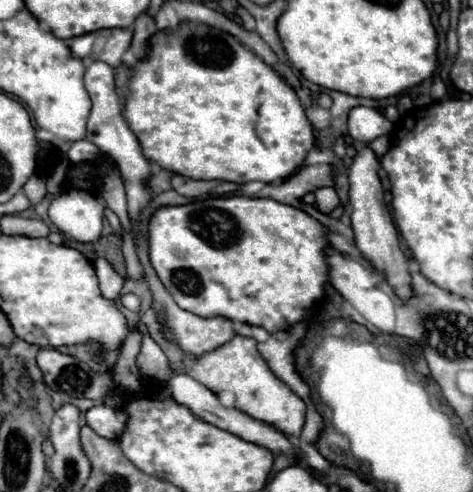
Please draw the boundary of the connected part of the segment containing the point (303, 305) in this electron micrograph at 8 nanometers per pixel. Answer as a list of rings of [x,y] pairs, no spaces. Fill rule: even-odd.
[[[210,197],[180,207],[162,207],[154,213],[148,227],[150,263],[174,301],[200,317],[228,317],[248,325],[264,327],[278,333],[307,319],[307,309],[320,303],[326,293],[328,265],[324,265],[324,249],[328,249],[328,229],[308,213],[278,203],[274,199]]]

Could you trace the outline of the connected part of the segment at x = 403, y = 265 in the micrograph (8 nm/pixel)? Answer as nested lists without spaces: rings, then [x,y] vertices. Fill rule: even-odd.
[[[364,147],[356,153],[348,179],[350,179],[350,211],[352,211],[350,217],[352,217],[356,245],[362,253],[362,257],[374,269],[380,269],[380,273],[384,273],[384,277],[386,277],[388,285],[394,289],[396,297],[400,301],[408,301],[408,297],[412,297],[412,289],[414,289],[412,275],[408,271],[408,259],[398,247],[396,227],[392,223],[392,217],[390,217],[386,205],[382,203],[384,189],[382,189],[380,179],[378,179],[378,159],[368,147]]]

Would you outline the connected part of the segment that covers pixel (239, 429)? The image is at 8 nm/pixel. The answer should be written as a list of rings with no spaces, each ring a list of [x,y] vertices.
[[[180,373],[180,375],[172,375],[172,377],[170,377],[170,393],[172,393],[172,399],[174,399],[176,403],[188,407],[198,419],[202,419],[202,421],[206,421],[206,423],[210,423],[210,425],[216,425],[218,429],[230,431],[230,433],[238,435],[240,439],[250,441],[250,443],[256,443],[256,445],[262,445],[262,447],[266,447],[266,449],[270,449],[270,451],[280,449],[280,451],[284,451],[286,455],[292,455],[292,453],[294,453],[294,445],[292,445],[292,441],[286,439],[286,435],[282,435],[280,431],[276,431],[274,427],[270,427],[270,425],[266,425],[266,423],[262,423],[262,421],[256,421],[256,419],[248,417],[246,413],[242,413],[242,411],[238,411],[238,409],[228,409],[228,407],[224,407],[224,405],[218,401],[218,397],[216,397],[210,389],[206,389],[204,385],[200,385],[196,379],[192,379],[192,377],[188,377],[188,375],[182,375],[182,373]]]

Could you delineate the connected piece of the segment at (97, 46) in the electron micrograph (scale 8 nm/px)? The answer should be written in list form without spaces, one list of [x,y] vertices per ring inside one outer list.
[[[100,29],[74,37],[70,51],[76,59],[100,59],[116,69],[122,65],[122,55],[130,47],[130,41],[132,33],[128,29]]]

